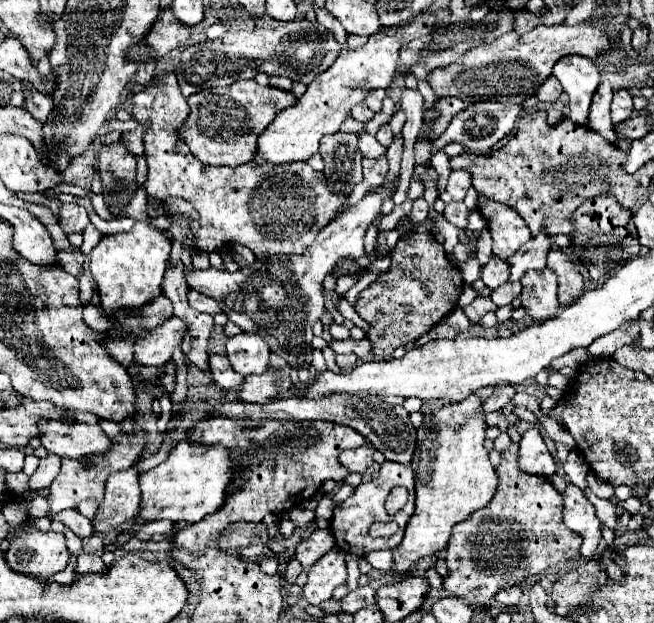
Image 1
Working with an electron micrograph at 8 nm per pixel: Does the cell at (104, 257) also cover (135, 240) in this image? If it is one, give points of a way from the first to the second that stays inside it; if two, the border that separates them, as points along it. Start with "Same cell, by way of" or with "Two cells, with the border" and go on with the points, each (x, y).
Same cell, by way of (122, 253)

